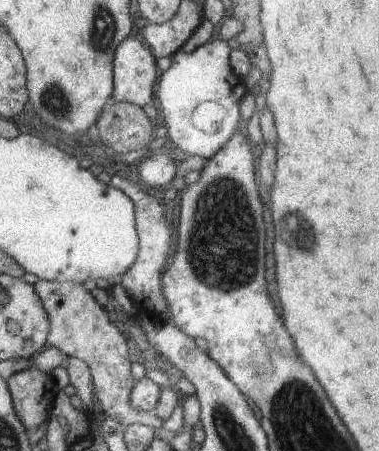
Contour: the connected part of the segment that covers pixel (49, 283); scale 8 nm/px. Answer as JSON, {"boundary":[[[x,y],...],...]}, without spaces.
{"boundary":[[[40,280],[34,286],[36,295],[41,299],[43,308],[50,321],[48,345],[59,349],[65,356],[81,359],[90,370],[94,399],[105,416],[113,418],[121,426],[142,424],[151,430],[159,429],[163,421],[151,411],[135,410],[131,406],[130,396],[134,387],[135,379],[132,375],[133,364],[129,359],[128,348],[124,335],[111,319],[111,309],[103,307],[93,298],[91,291],[87,291],[84,285],[76,282],[57,282],[54,280]]]}

